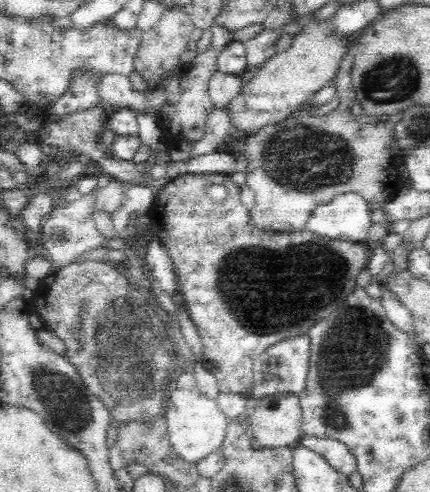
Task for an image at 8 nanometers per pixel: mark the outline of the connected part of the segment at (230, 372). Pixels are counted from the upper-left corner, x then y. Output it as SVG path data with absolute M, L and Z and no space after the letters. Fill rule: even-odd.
M183 174L169 179L157 192L153 203L148 210L151 227L158 232L158 236L162 238L162 242L166 244L166 248L174 260L178 274L182 279L185 295L187 298L187 307L190 313L191 322L197 328L198 334L202 339L202 355L200 363L216 378L217 386L221 393L245 394L250 389L252 366L254 360L276 343L284 342L286 339L298 338L306 336L308 331L322 319L330 316L342 303L348 298L348 295L354 291L356 287L356 279L360 272L367 267L369 258L369 247L366 243L344 241L341 239L330 238L328 236L318 235L308 228L300 228L296 231L289 232L267 232L258 229L251 222L248 208L244 206L241 200L241 188L231 180L231 176L224 174L204 174L192 175ZM212 187L223 187L225 191L225 199L219 200L216 195L216 189Z

